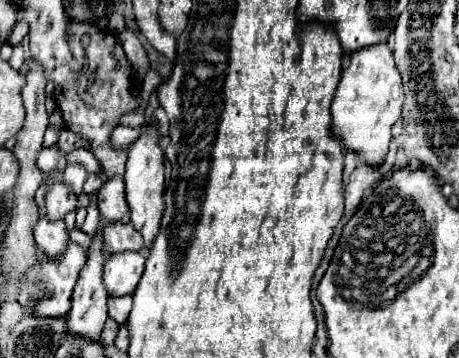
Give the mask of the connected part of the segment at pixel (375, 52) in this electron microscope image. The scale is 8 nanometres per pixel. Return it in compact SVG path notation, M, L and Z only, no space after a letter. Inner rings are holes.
M377 44L351 54L331 104L331 134L343 144L343 150L353 152L371 168L381 166L389 150L391 128L401 120L401 110L403 84L389 46Z

